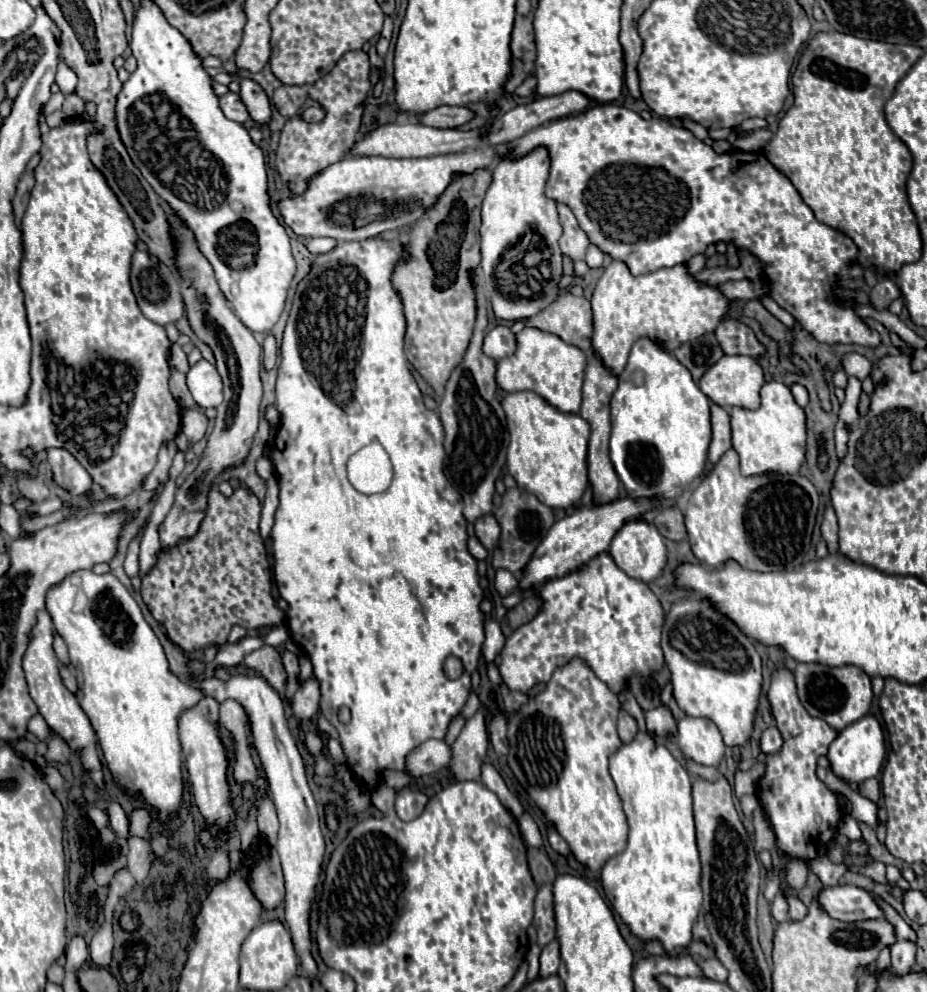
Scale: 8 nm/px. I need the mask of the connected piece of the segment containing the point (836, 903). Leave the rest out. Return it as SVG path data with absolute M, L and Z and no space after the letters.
M828 886L816 896L820 908L836 920L858 922L868 918L882 918L880 906L874 898L858 886Z

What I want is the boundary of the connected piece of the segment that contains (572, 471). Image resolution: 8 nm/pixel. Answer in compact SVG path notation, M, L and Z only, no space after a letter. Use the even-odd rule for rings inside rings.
M530 390L512 392L502 398L506 424L510 432L508 472L516 484L542 500L550 508L570 508L588 486L588 438L590 424L580 414L566 414L550 406L542 396Z

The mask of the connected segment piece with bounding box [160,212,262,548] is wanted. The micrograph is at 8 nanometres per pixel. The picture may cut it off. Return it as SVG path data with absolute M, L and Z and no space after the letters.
M168 212L170 216L170 224L172 224L172 232L176 236L176 242L178 242L178 270L180 270L180 276L178 276L178 282L180 282L180 288L182 288L182 298L184 298L184 304L186 304L186 310L188 310L188 320L190 320L190 326L192 330L196 332L196 336L206 342L212 350L214 350L214 356L216 356L216 368L218 368L218 374L222 376L222 382L224 382L224 402L218 406L218 414L216 414L216 424L214 424L214 432L210 434L208 438L208 446L204 450L204 456L198 464L198 468L182 482L182 486L176 490L176 500L174 500L174 506L170 508L170 512L166 514L166 520L162 522L160 526L160 544L164 548L172 548L180 538L192 538L196 532L198 532L198 526L204 518L204 510L206 510L206 496L208 496L208 490L212 488L214 484L214 478L226 470L226 466L234 466L234 464L242 464L248 450L250 450L250 444L252 444L252 436L256 434L258 430L258 420L260 420L260 402L262 402L262 380L260 380L260 364L262 364L262 356L260 356L260 344L254 340L252 332L242 324L242 320L232 312L232 308L226 304L226 298L222 296L216 280L214 280L214 272L212 272L212 266L210 262L202 256L202 252L198 250L196 246L196 240L194 240L194 234L172 214Z

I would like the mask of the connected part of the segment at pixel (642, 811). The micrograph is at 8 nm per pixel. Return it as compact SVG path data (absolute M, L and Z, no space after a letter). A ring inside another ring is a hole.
M638 732L632 742L620 744L620 748L610 754L608 760L610 774L624 804L630 836L624 852L612 856L602 870L604 894L620 918L630 926L632 934L640 940L660 940L666 950L688 946L692 942L692 924L696 922L702 904L700 858L694 836L690 776L686 768L670 754L670 750L664 744L656 744L648 732Z

